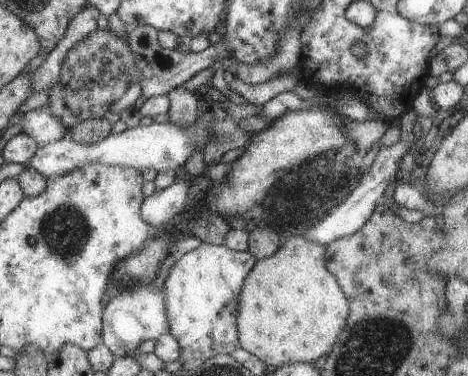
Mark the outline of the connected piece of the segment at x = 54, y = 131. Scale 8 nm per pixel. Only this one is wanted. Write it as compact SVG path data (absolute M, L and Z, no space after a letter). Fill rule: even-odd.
M32 109L20 115L21 133L29 135L38 146L57 141L68 135L65 125L47 109Z

